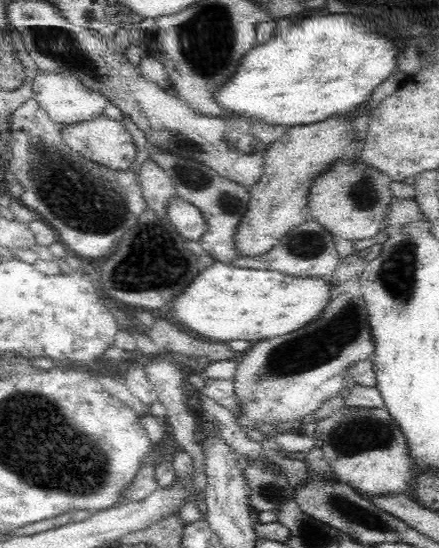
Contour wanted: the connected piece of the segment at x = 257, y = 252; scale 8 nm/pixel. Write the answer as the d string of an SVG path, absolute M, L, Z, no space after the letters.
M342 115L342 117L332 116L318 123L291 126L278 138L278 141L269 145L264 159L262 177L249 189L248 211L244 213L244 217L236 229L236 235L234 235L234 246L236 246L240 257L260 257L262 254L268 253L286 233L310 219L308 191L312 187L312 181L320 173L328 171L338 161L344 160L347 156L344 149L356 137L356 133L352 129L352 121L344 119L344 117L346 115Z

